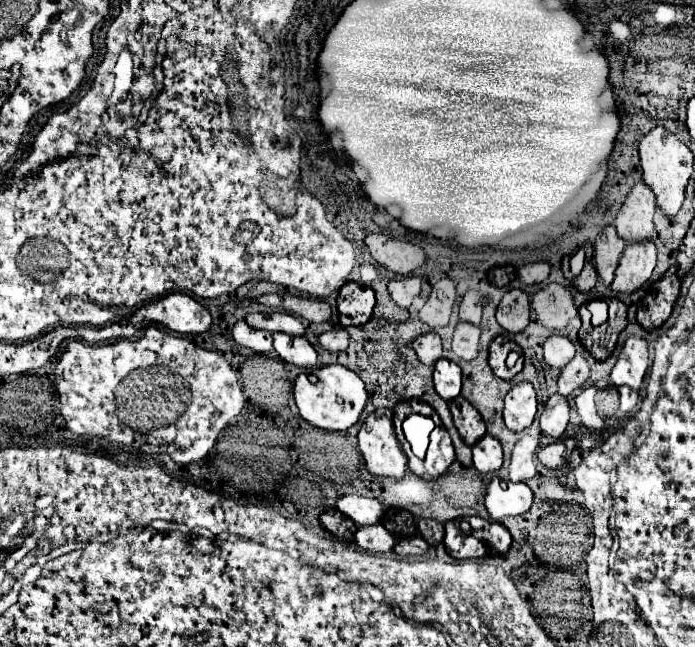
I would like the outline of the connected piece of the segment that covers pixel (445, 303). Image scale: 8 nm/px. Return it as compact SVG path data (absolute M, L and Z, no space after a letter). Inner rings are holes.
M441 279L433 285L433 291L425 303L425 307L419 311L419 319L427 323L431 329L445 327L449 323L449 315L455 303L455 283L451 279Z

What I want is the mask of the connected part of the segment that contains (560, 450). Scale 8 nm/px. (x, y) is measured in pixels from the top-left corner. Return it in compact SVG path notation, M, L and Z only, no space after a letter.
M555 442L542 447L537 453L540 462L549 469L557 469L565 465L566 460L562 456L566 451L563 443Z

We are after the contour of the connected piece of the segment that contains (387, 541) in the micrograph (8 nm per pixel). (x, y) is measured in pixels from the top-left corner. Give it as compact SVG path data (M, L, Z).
M359 527L355 533L355 541L361 549L369 553L393 553L395 547L395 537L383 527Z

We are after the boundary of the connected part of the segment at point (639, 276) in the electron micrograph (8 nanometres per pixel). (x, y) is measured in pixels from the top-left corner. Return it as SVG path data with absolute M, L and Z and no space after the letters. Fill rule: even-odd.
M633 243L627 245L619 267L615 271L615 281L611 283L611 291L613 293L635 293L637 289L641 289L653 269L655 269L655 261L657 261L657 251L653 243Z

